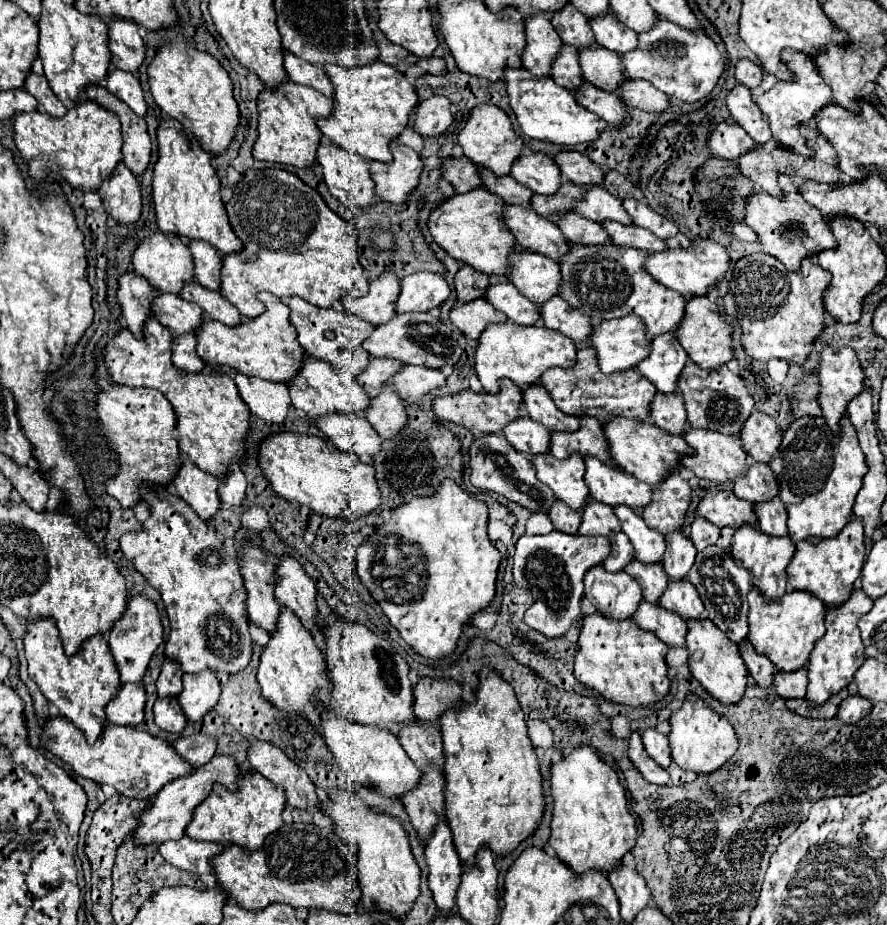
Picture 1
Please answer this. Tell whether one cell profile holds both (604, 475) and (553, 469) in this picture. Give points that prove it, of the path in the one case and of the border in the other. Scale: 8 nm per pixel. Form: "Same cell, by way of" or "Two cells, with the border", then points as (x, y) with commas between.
Two cells, with the border (583, 458), (586, 466), (584, 479), (586, 482), (586, 487), (588, 487), (590, 492), (590, 499)

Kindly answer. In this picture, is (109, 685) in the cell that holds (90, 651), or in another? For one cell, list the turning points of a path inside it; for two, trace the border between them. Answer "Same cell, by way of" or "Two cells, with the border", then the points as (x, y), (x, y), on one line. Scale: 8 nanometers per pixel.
Same cell, by way of (93, 644), (107, 666)

